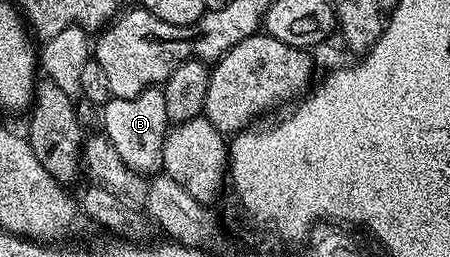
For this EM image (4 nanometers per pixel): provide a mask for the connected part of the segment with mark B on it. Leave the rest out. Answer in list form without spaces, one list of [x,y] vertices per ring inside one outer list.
[[[163,87],[144,88],[142,94],[129,100],[108,98],[104,104],[103,135],[108,137],[108,143],[114,146],[114,150],[118,150],[118,156],[126,167],[145,178],[159,173],[164,167],[162,150],[169,127]]]

